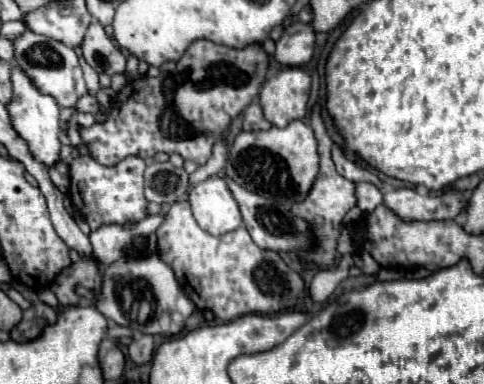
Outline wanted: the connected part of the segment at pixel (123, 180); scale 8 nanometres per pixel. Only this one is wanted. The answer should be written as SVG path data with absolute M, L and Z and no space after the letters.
M82 155L82 159L74 159L69 164L69 176L71 176L71 186L69 186L69 200L73 206L85 216L87 224L95 230L101 224L111 224L111 222L131 222L131 220L141 220L145 218L145 208L147 200L143 196L143 170L145 170L145 160L139 160L137 156L129 156L121 160L113 168L105 168L97 164L89 155Z

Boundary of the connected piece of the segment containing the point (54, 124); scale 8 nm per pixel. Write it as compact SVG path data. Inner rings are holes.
M13 66L13 70L11 70L11 84L13 84L13 100L7 110L9 110L15 130L19 132L19 136L23 140L27 140L35 160L43 162L45 166L55 164L59 158L59 148L61 148L61 142L59 142L59 112L61 112L61 108L59 108L57 100L53 96L41 94L39 88L33 84L33 80L19 66Z

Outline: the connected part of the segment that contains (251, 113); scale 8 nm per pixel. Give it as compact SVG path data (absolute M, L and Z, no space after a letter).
M257 102L249 104L243 110L243 130L267 130L267 128L271 128L271 124L263 118L259 104Z

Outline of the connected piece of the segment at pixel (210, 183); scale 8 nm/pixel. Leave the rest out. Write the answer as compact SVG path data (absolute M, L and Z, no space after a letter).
M211 176L189 190L189 204L197 224L213 234L221 236L241 226L239 208L227 188L227 182L219 176Z

